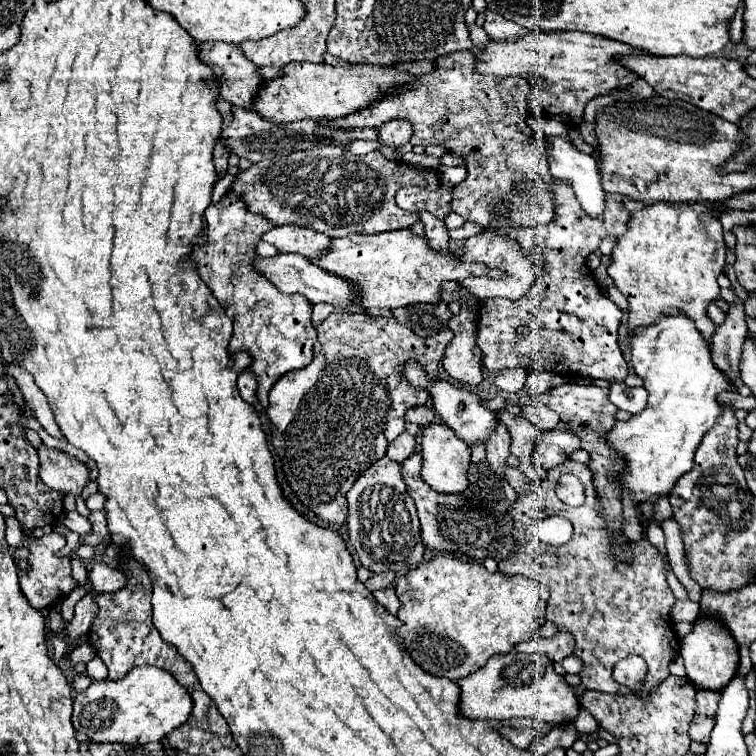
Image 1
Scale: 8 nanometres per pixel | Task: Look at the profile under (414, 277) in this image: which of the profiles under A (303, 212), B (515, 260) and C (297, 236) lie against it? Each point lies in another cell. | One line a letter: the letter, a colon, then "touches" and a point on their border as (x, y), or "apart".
A: touches (370, 234)
B: touches (480, 276)
C: touches (322, 254)

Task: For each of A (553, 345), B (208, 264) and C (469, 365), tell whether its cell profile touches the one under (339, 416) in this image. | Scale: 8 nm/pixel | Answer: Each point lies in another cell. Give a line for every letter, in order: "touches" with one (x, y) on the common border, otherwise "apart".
A: apart
B: touches (295, 370)
C: touches (450, 341)

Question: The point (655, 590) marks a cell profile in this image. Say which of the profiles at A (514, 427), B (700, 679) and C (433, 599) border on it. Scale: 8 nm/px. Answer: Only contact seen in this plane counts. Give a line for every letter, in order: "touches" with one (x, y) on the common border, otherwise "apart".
A: touches (533, 480)
B: touches (679, 645)
C: touches (536, 581)

